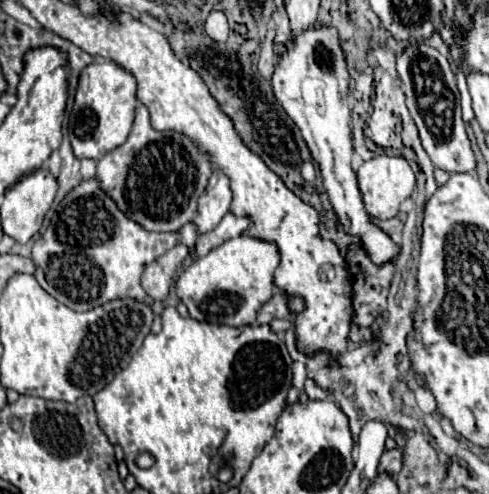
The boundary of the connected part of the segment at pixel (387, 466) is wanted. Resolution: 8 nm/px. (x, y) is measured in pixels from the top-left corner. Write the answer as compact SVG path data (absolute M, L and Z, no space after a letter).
M395 446L393 450L385 450L379 462L379 472L391 472L391 474L399 474L399 470L403 468L403 452L399 446Z

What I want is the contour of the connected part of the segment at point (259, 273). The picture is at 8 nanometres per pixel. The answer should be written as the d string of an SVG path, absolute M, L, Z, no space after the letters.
M237 236L213 248L207 256L197 258L179 276L175 290L187 304L189 316L201 322L245 326L257 318L259 308L273 296L273 274L279 266L279 250L275 242L259 240L253 236Z

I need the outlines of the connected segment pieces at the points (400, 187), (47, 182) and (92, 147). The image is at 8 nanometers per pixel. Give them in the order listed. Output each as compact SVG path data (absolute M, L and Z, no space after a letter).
M375 156L365 160L357 170L357 182L363 196L363 206L371 218L393 218L399 212L403 200L407 200L415 188L415 174L407 160L391 156Z
M37 168L33 172L27 172L25 176L21 176L11 188L7 188L7 192L3 194L3 202L1 202L1 220L3 220L3 232L11 238L15 238L17 242L25 244L31 240L33 234L39 232L43 218L57 194L57 180L55 176L47 170L47 168Z
M95 60L81 72L75 104L69 116L69 134L73 138L71 146L77 158L99 160L109 150L117 148L119 144L123 144L123 140L127 140L137 106L135 92L135 76L111 60Z

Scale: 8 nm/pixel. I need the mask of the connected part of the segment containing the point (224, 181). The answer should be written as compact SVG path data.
M215 168L209 178L207 190L199 198L199 214L193 220L199 228L199 234L215 228L215 224L219 224L219 220L229 212L229 208L231 208L229 178L219 168Z

